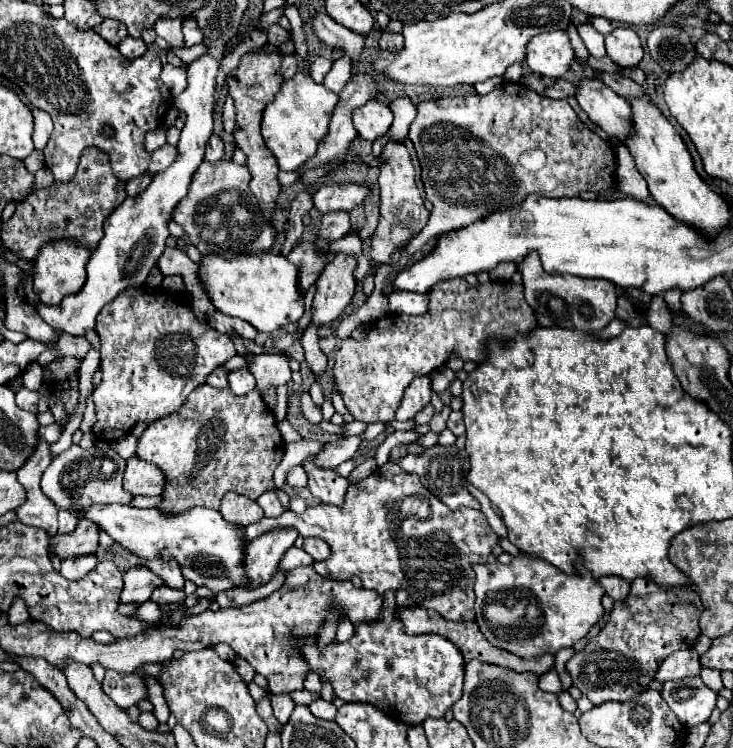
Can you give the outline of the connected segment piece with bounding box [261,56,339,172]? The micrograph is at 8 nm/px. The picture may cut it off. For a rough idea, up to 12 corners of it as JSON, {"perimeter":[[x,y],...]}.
{"perimeter":[[301,72],[265,106],[279,170],[315,156],[339,96]]}

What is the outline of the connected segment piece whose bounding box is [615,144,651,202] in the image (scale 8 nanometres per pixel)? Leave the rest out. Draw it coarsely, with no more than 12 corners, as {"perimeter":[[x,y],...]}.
{"perimeter":[[617,146],[617,186],[627,196],[651,202],[645,178],[629,150]]}

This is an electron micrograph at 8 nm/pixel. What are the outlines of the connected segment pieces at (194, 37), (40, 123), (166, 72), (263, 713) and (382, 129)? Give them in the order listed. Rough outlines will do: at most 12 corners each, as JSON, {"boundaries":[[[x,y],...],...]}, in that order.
{"boundaries":[[[193,18],[183,22],[185,46],[201,44],[201,30]],[[32,109],[34,148],[42,151],[53,131],[47,112]],[[167,66],[161,80],[179,96],[187,84],[185,68]],[[269,694],[257,702],[257,714],[269,730],[281,728],[275,722]],[[369,100],[351,114],[361,138],[377,140],[389,132],[393,112]]]}

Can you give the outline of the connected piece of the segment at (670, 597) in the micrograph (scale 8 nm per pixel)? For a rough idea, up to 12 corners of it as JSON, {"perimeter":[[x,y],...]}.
{"perimeter":[[637,578],[567,662],[595,706],[627,702],[693,648],[701,600]]}

